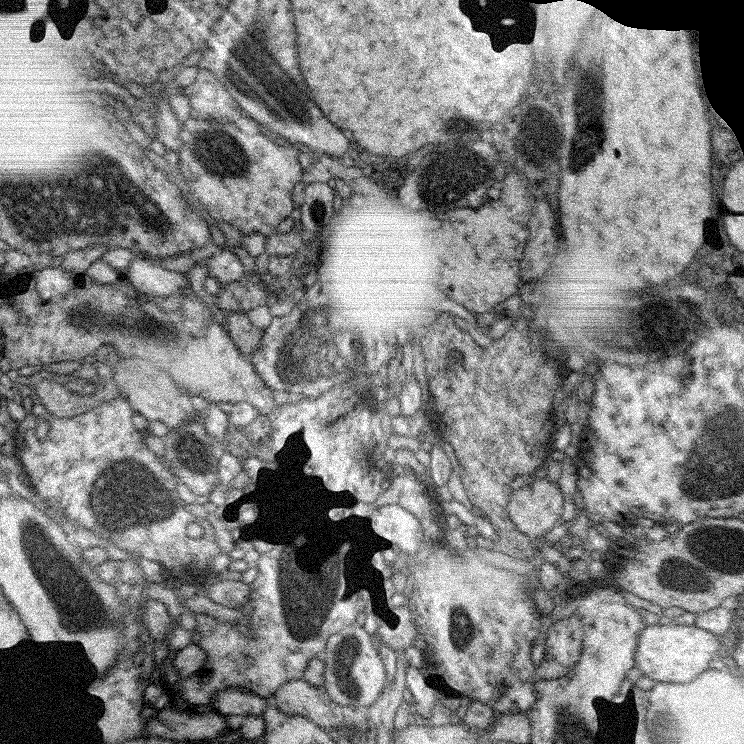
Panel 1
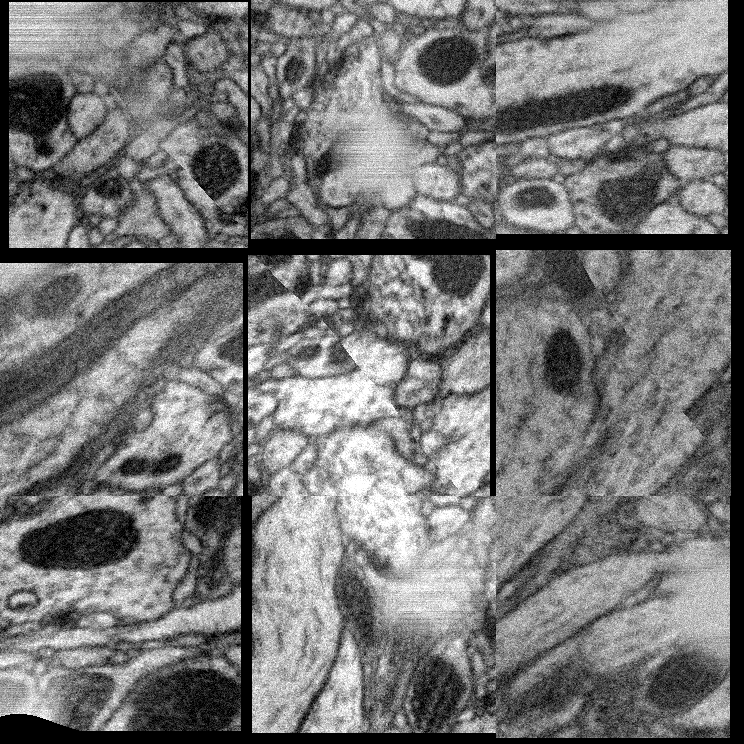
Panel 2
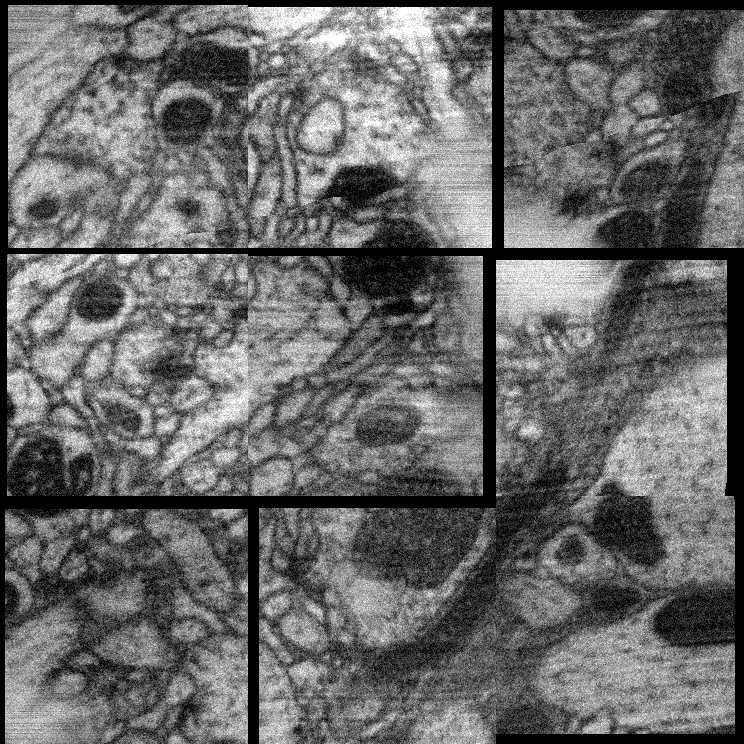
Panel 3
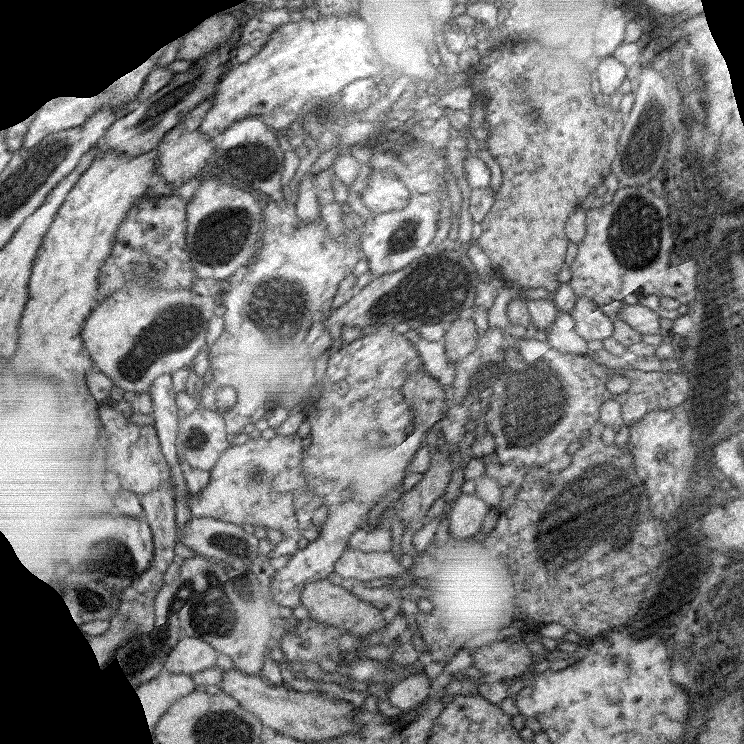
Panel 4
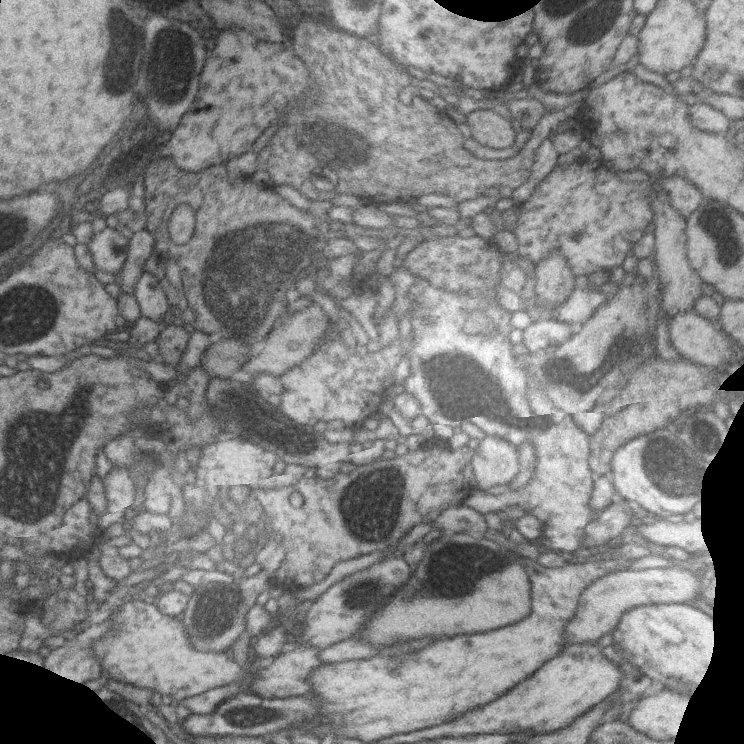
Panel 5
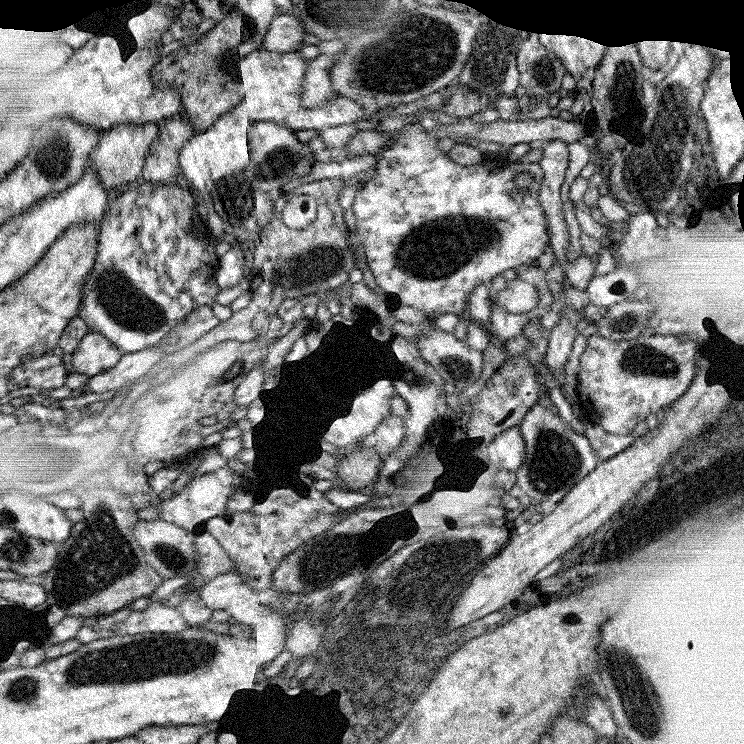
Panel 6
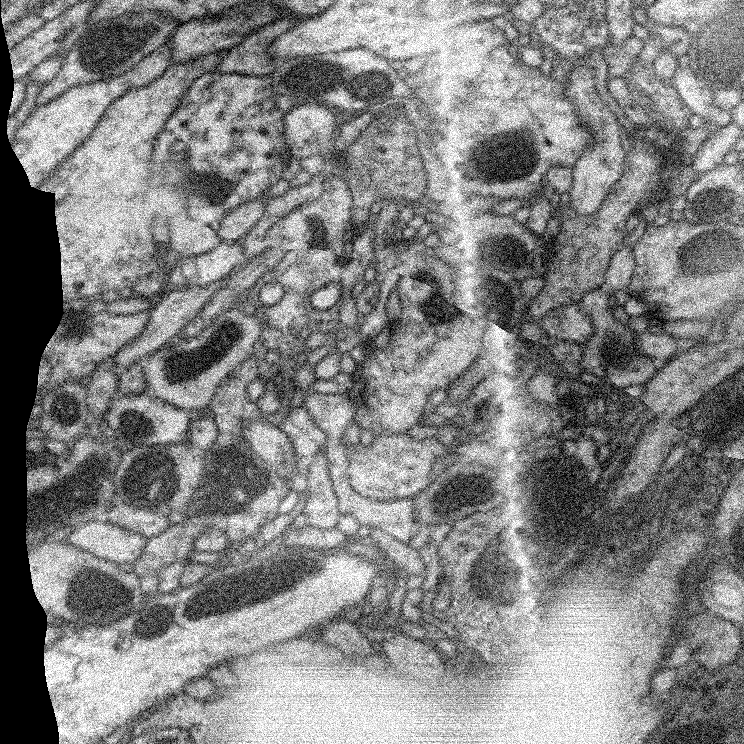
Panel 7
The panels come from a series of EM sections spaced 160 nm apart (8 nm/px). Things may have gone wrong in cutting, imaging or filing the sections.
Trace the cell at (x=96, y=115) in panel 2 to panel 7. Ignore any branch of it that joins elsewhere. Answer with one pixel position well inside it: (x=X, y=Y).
(x=571, y=323)

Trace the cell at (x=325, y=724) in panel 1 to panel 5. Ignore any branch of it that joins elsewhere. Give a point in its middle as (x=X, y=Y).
(x=650, y=386)

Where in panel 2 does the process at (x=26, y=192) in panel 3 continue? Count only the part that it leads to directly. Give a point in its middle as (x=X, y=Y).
(x=437, y=180)

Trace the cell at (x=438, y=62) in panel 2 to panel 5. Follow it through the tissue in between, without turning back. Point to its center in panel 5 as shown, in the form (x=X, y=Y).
(x=494, y=461)

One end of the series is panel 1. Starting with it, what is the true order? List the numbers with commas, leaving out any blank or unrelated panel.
1, 5, 4, 3, 7, 6, 2

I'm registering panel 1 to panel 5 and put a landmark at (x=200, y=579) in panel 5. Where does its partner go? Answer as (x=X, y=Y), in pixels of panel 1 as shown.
(x=0, y=370)

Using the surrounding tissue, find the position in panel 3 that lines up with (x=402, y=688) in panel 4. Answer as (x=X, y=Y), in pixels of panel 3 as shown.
(x=193, y=619)

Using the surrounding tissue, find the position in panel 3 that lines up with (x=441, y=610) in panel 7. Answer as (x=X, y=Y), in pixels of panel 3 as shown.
(x=331, y=586)

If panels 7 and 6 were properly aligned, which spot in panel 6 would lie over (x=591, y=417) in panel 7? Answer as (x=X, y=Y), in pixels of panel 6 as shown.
(x=502, y=514)

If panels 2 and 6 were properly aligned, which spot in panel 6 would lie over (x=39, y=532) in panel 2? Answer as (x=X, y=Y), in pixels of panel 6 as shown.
(x=496, y=257)

